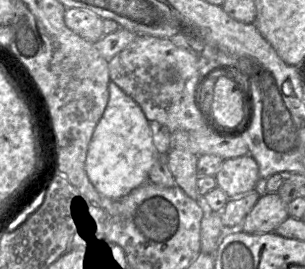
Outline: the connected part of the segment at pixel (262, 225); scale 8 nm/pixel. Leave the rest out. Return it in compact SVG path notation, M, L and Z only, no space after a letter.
M263 192L237 229L249 234L275 232L287 217L289 217L288 204L280 195L277 192Z

